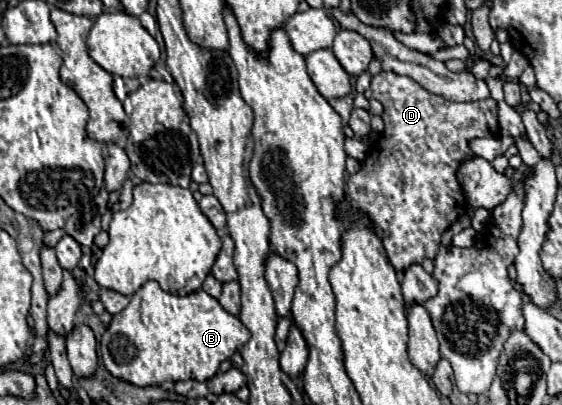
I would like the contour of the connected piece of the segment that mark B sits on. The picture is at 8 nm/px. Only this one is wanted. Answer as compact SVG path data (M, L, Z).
M148 281L132 295L128 307L114 315L112 323L108 325L106 333L100 339L100 351L104 367L114 377L128 381L136 387L148 387L148 385L160 385L164 381L188 381L188 379L208 381L210 377L216 375L220 363L230 359L248 339L250 333L240 323L240 319L226 313L222 305L214 297L208 297L208 293L204 293L202 289L178 297L162 291L156 281Z

